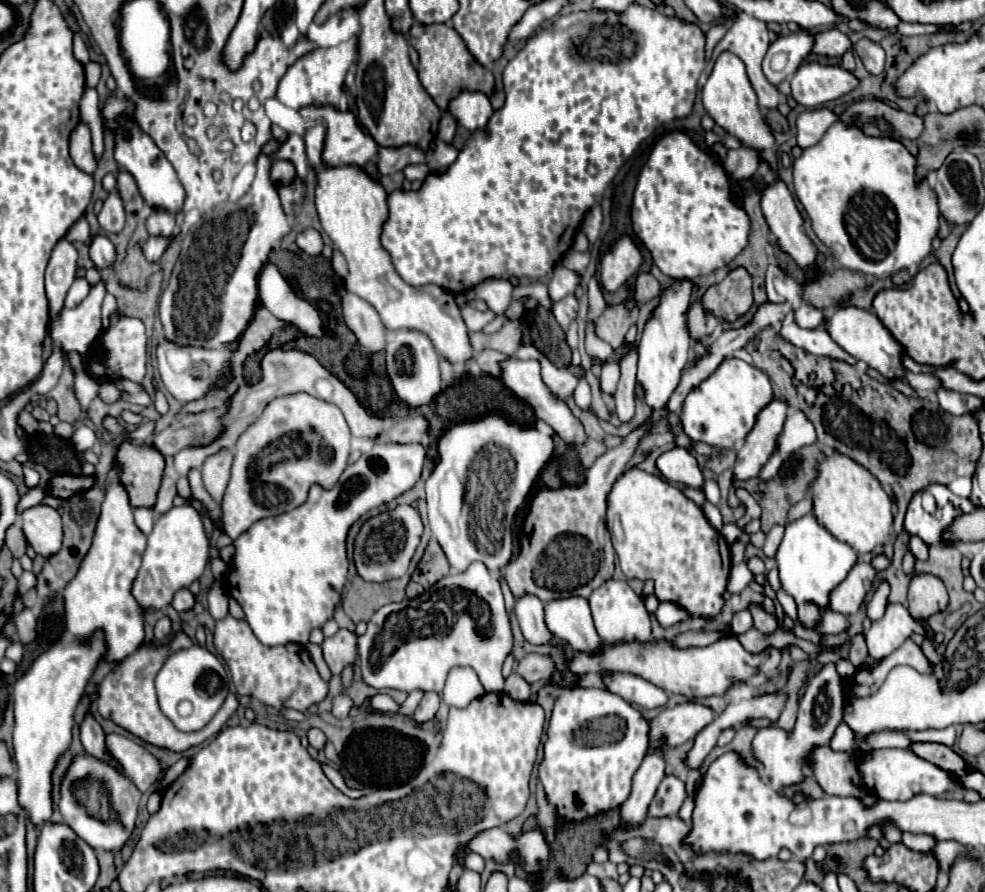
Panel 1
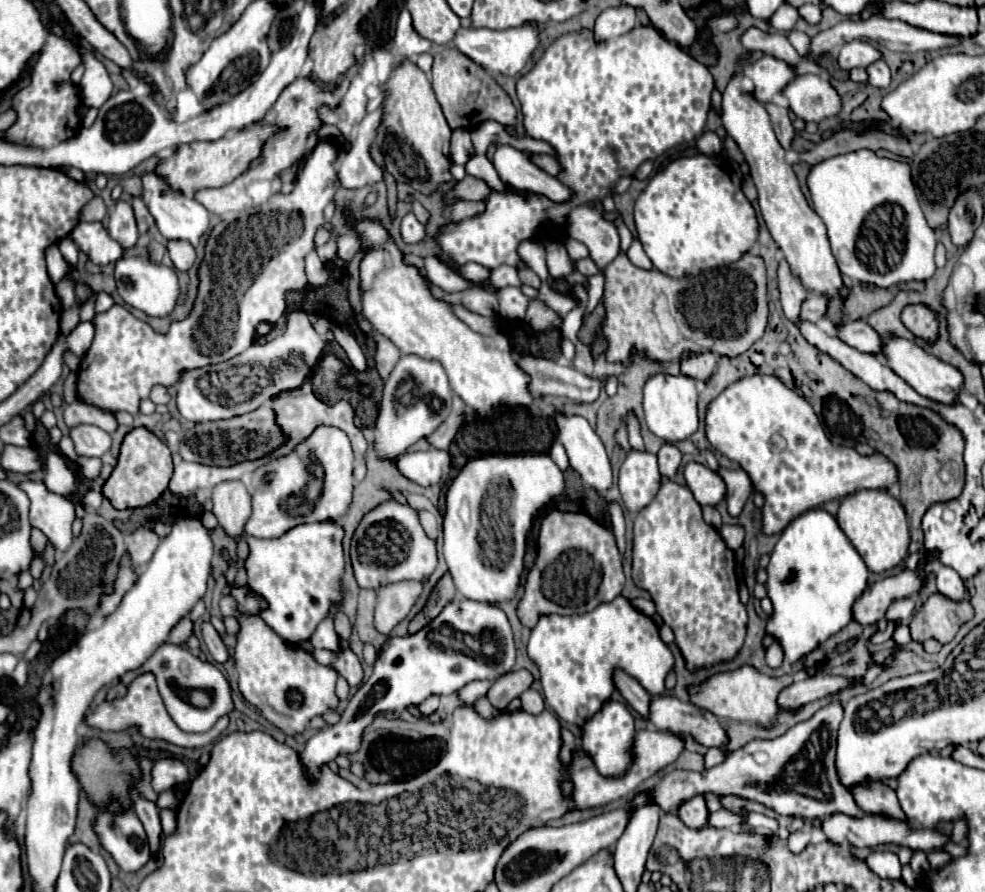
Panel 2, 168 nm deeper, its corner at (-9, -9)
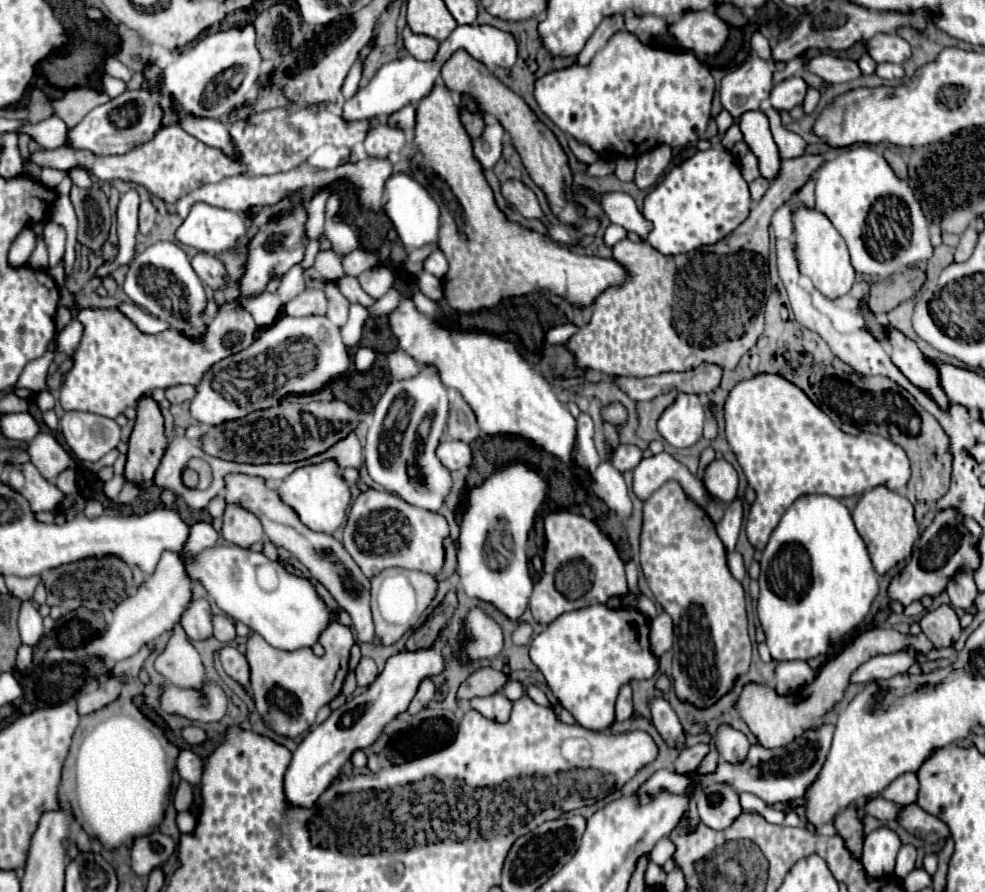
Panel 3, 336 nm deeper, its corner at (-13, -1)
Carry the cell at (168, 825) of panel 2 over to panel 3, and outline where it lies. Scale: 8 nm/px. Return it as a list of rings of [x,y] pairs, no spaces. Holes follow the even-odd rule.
[[[179,812],[177,818],[175,818],[175,824],[177,824],[177,828],[179,828],[181,834],[189,834],[189,832],[193,832],[195,822],[197,822],[197,820],[193,818],[191,812]]]

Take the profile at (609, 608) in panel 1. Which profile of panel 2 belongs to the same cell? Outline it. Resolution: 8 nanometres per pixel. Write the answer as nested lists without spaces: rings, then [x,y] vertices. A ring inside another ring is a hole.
[[[617,596],[613,602],[603,602],[595,610],[581,616],[559,616],[559,614],[541,616],[539,624],[531,630],[527,654],[539,668],[541,674],[539,680],[543,686],[545,702],[555,710],[555,714],[561,720],[577,726],[583,726],[583,722],[587,722],[591,714],[597,714],[603,708],[603,702],[611,700],[611,694],[615,692],[615,680],[613,680],[615,670],[627,672],[631,678],[639,680],[641,686],[651,696],[659,696],[665,692],[663,682],[667,672],[673,668],[673,654],[659,638],[653,620],[643,612],[639,612],[637,608],[633,608],[633,604],[623,596]]]

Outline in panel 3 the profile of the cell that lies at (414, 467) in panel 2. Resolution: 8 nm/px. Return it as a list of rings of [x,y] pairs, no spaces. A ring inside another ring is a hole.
[[[447,440],[437,446],[437,458],[447,470],[459,470],[471,464],[471,448],[459,440]]]

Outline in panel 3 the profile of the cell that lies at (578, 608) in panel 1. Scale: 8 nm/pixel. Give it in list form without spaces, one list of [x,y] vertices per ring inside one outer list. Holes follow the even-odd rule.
[[[651,698],[649,710],[651,710],[651,718],[653,718],[655,728],[665,738],[665,742],[669,746],[681,744],[683,742],[683,726],[681,726],[675,710],[671,708],[671,704],[665,698]]]

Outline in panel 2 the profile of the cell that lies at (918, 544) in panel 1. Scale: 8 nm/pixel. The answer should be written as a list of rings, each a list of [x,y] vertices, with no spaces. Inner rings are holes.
[[[943,566],[937,572],[937,588],[945,598],[949,598],[953,602],[965,600],[965,594],[967,594],[967,588],[965,588],[961,576],[949,566]]]

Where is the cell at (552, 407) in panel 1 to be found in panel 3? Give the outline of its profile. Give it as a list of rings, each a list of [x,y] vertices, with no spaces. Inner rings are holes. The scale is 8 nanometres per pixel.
[[[601,462],[595,472],[593,472],[593,490],[595,494],[619,516],[625,518],[631,514],[631,498],[627,484],[623,480],[623,474],[611,464],[611,462]]]

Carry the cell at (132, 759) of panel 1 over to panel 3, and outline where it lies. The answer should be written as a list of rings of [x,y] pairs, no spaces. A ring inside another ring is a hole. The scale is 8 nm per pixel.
[[[181,750],[179,752],[175,768],[177,768],[177,772],[183,780],[187,780],[189,784],[199,784],[203,764],[201,764],[199,756],[195,756],[191,750]]]

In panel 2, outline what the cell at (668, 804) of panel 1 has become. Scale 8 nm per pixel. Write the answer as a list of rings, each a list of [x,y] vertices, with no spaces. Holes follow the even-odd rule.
[[[695,796],[689,802],[685,802],[679,808],[679,818],[693,830],[701,830],[707,826],[709,820],[709,810],[707,810],[707,802],[703,796]]]

